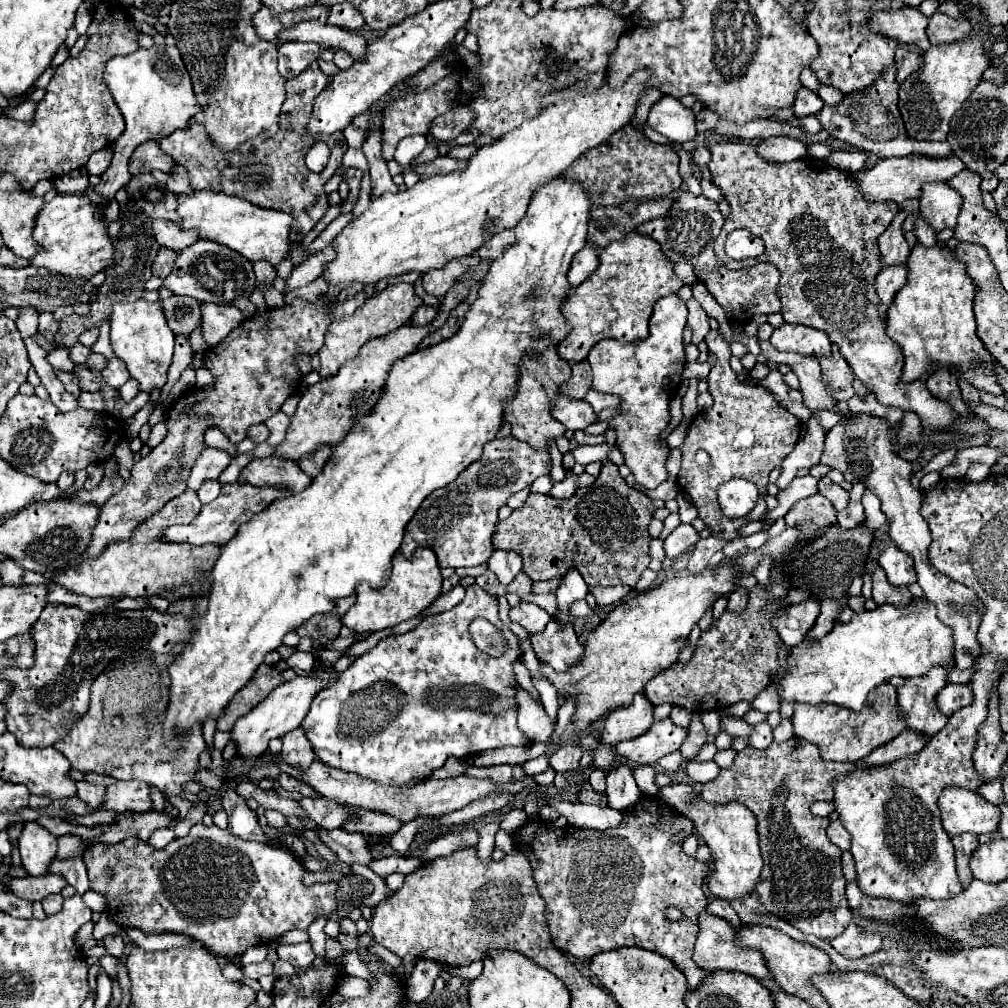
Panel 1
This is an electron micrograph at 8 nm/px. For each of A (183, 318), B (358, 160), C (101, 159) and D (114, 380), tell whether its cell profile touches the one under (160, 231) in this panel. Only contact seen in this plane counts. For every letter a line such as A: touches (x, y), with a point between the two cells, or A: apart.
A: apart
B: apart
C: apart
D: apart

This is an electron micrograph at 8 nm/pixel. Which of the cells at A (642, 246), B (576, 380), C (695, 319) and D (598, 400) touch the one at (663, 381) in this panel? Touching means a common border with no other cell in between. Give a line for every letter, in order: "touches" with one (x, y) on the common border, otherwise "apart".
A: touches (632, 340)
B: touches (591, 372)
C: touches (687, 312)
D: touches (609, 393)

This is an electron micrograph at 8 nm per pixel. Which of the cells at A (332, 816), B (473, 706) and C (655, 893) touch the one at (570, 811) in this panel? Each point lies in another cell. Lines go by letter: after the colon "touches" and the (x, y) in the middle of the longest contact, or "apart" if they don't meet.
A: apart
B: apart
C: touches (597, 829)

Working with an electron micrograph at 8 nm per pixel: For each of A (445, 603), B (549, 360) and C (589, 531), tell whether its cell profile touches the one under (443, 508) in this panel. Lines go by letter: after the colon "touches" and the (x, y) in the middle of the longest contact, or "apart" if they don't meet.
A: apart
B: touches (528, 444)
C: touches (492, 536)

